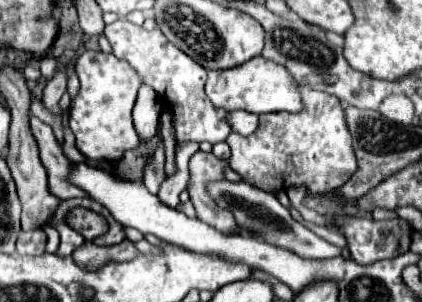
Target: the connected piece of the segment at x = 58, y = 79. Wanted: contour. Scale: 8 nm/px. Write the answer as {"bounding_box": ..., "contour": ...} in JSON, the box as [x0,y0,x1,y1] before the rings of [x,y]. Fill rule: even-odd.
{"bounding_box":[43,70,67,116],"contour":[[[57,70],[55,76],[47,82],[45,90],[43,90],[43,106],[53,114],[53,116],[59,116],[61,114],[61,108],[59,108],[59,100],[63,96],[67,88],[67,76],[65,76],[65,70]]]}

